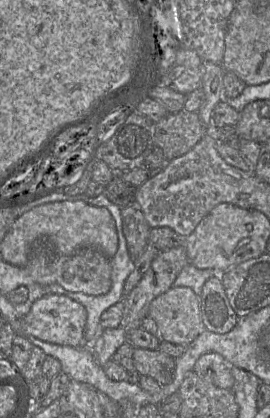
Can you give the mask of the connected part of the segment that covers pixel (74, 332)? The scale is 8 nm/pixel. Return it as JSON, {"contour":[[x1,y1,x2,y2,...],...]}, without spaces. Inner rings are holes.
{"contour":[[50,294,32,304,28,314,21,319,21,333,51,344,86,347,84,346,85,325,86,310,80,303,63,295]]}

